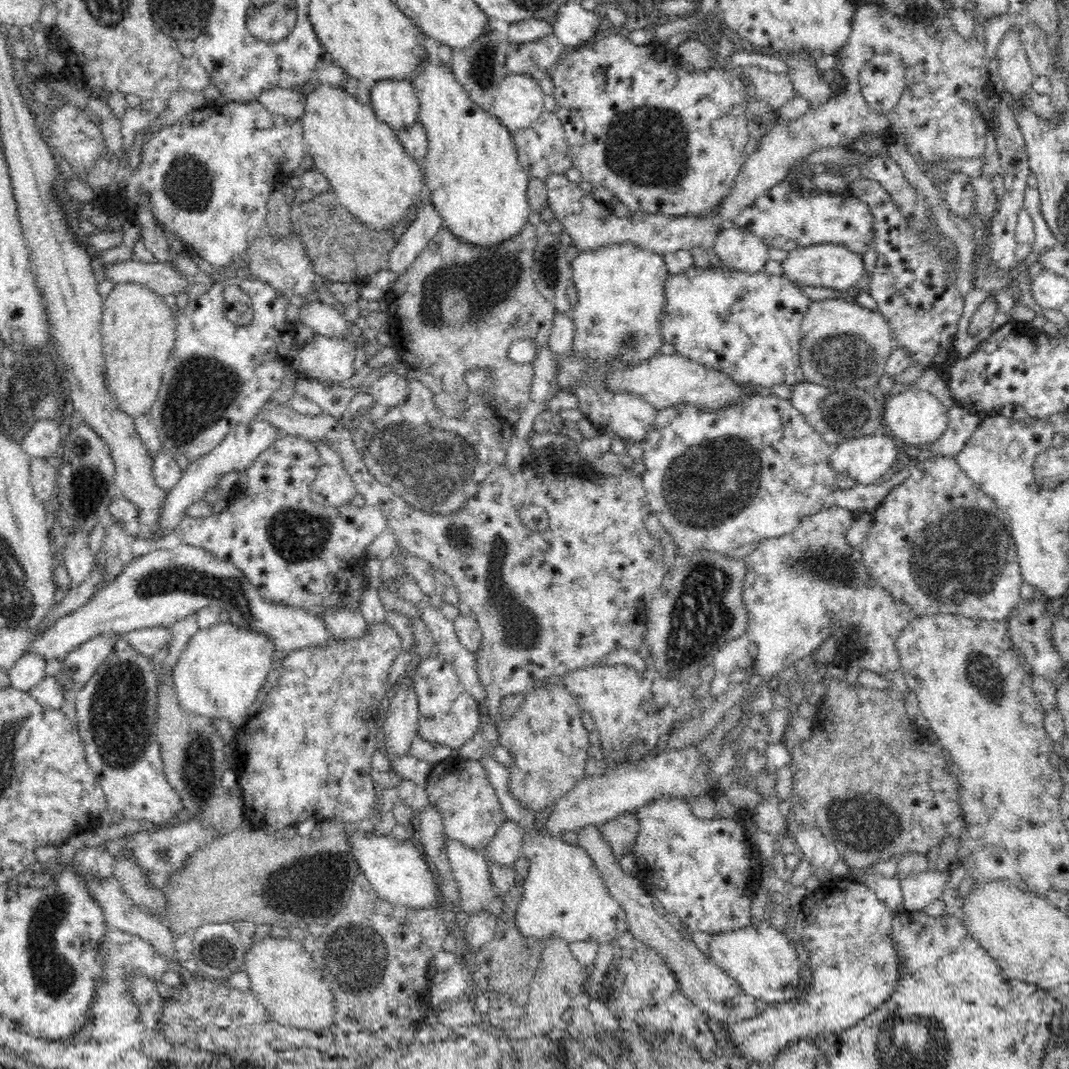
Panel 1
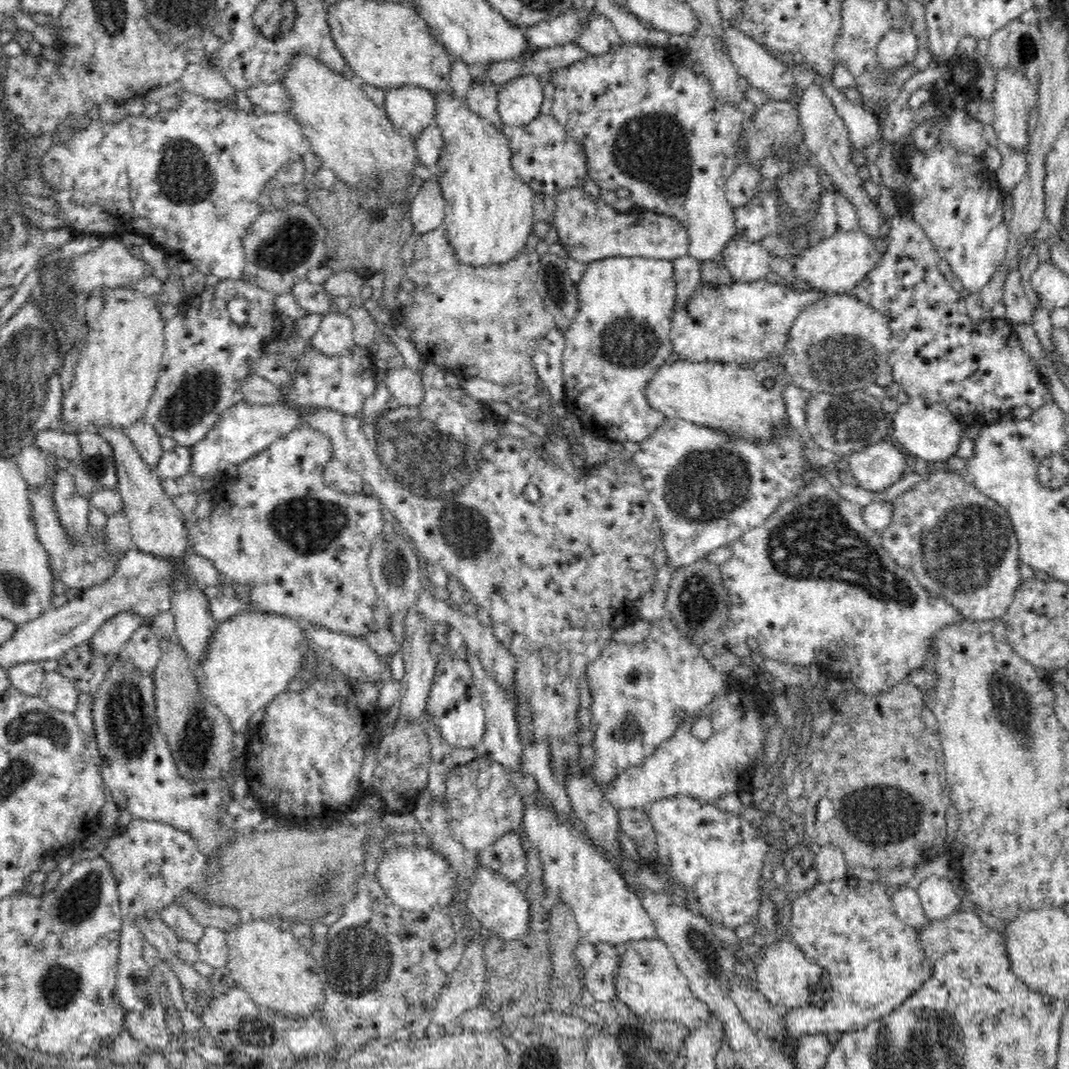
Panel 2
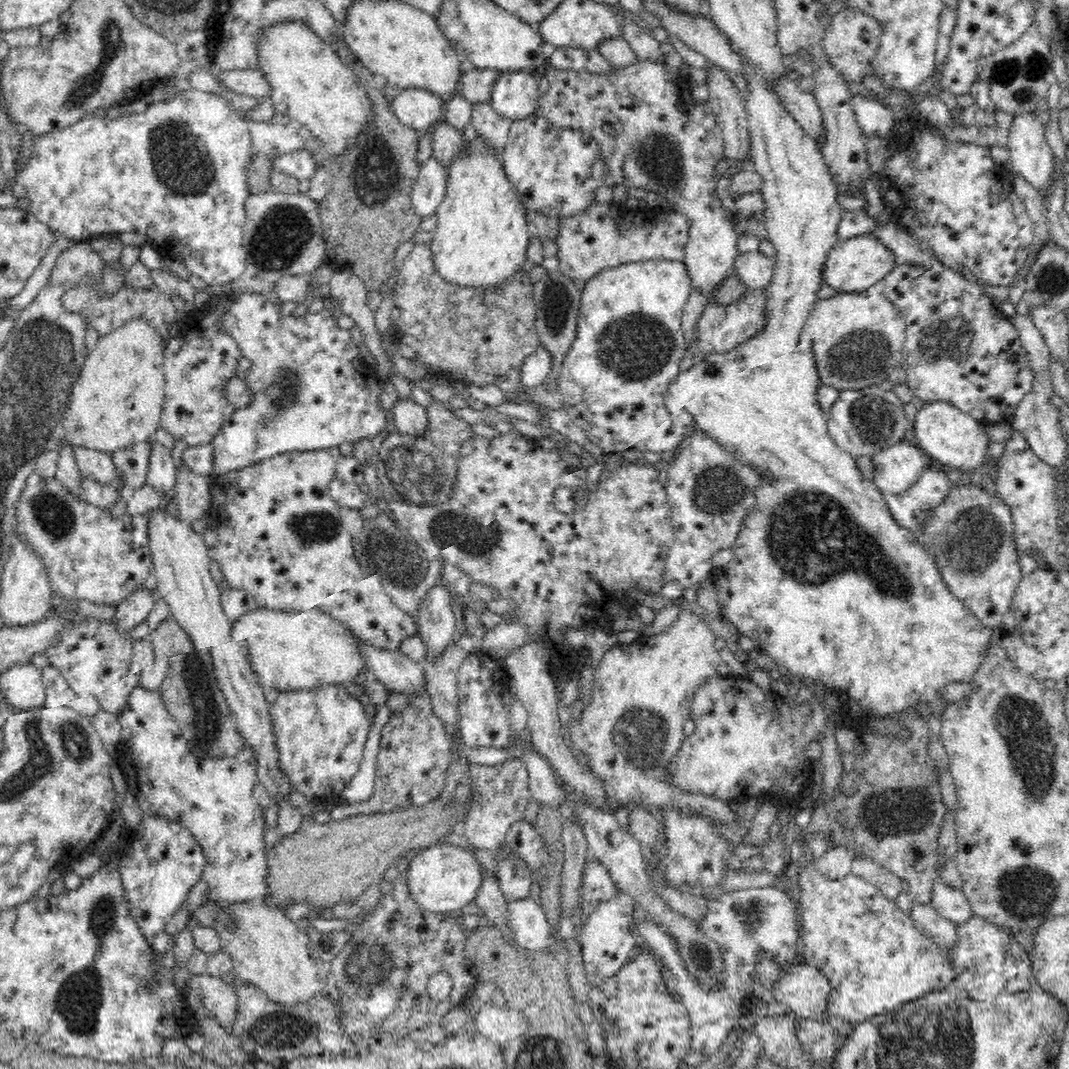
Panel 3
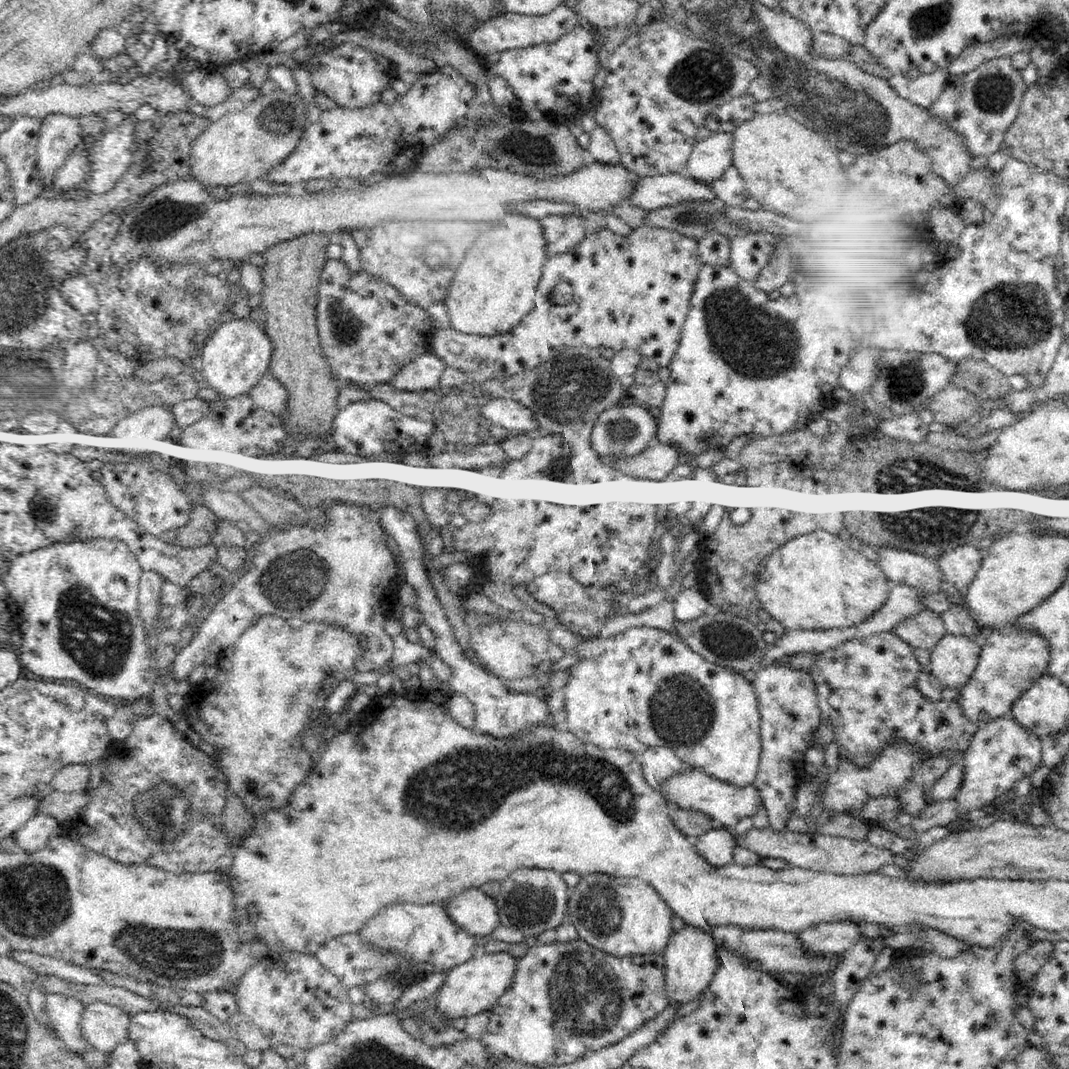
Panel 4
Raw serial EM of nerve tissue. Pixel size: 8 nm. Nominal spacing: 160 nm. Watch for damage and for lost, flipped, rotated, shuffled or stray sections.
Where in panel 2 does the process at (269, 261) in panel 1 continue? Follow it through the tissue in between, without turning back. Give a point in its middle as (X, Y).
(286, 244)

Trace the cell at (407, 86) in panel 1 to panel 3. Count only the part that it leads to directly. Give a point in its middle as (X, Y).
(420, 110)

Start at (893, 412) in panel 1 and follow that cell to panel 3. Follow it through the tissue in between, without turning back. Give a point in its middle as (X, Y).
(944, 432)

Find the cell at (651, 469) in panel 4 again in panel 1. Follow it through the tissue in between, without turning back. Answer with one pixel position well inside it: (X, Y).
(390, 390)

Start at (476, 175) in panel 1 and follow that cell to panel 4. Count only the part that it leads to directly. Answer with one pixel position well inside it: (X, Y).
(815, 582)

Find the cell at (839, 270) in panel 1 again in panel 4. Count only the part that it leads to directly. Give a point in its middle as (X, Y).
(690, 964)

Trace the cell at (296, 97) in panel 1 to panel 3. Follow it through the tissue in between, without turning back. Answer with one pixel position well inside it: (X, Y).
(250, 82)

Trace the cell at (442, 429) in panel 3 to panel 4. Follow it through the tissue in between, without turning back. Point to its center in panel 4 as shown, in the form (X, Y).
(623, 430)

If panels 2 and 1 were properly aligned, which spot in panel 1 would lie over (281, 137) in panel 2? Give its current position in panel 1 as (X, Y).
(280, 136)

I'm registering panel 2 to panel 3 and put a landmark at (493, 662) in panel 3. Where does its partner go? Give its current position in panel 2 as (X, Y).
(482, 666)

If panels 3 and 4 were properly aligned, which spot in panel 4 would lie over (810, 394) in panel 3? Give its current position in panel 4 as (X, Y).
(583, 848)

